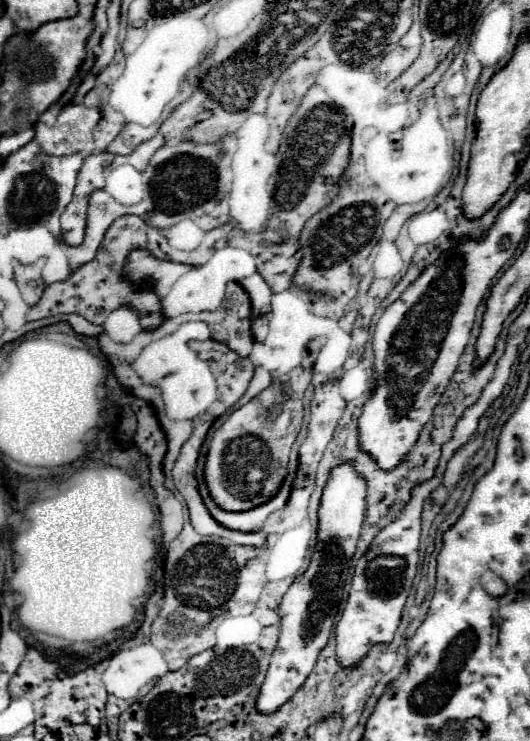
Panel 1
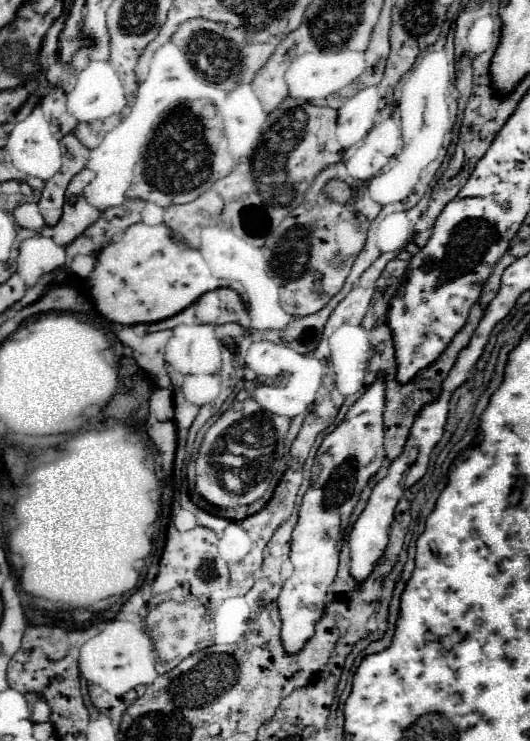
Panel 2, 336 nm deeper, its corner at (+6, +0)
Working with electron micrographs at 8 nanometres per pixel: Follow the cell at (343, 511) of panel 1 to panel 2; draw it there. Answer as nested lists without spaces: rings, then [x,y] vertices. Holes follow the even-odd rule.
[[[378,375],[368,391],[348,409],[344,421],[324,437],[316,453],[312,465],[312,485],[302,499],[298,523],[292,533],[290,563],[294,567],[294,573],[286,579],[278,597],[278,607],[282,615],[282,643],[288,653],[298,653],[314,635],[314,625],[324,615],[324,599],[328,587],[336,577],[338,553],[342,547],[344,529],[350,521],[350,513],[358,503],[362,487],[382,467],[384,393],[386,379],[384,375]]]

